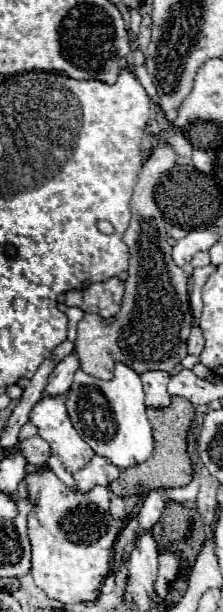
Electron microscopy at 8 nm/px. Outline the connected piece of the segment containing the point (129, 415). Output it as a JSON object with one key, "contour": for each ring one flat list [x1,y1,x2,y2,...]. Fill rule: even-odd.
{"contour":[[118,361,114,377,110,381,90,377,82,369,78,369,70,393,66,395,66,409,74,423,74,429,94,449,94,453,106,457,120,469,138,465,152,455,154,439,146,417,142,381,140,375,128,365]]}

